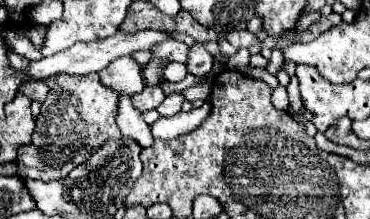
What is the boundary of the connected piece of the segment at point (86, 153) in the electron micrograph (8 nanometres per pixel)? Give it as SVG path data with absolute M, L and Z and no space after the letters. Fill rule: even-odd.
M97 73L93 75L55 75L47 79L49 95L41 105L41 113L35 121L35 133L29 145L19 149L17 165L21 177L39 181L53 181L65 177L71 169L85 163L105 141L121 139L115 123L119 95L113 95L107 87L101 87Z

